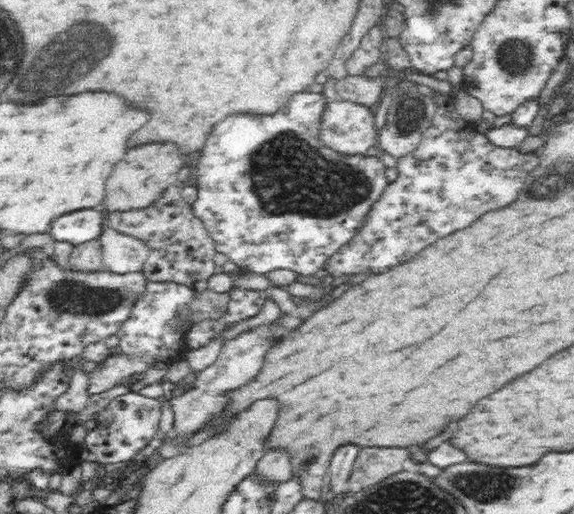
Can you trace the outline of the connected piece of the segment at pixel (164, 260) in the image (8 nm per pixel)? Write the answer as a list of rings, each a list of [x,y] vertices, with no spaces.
[[[173,185],[155,202],[145,208],[128,211],[110,211],[109,222],[115,230],[145,239],[151,247],[151,257],[145,262],[143,272],[154,282],[185,284],[193,292],[207,289],[207,280],[215,274],[217,243],[209,233],[203,219],[195,215],[193,205],[181,194],[181,186]]]

